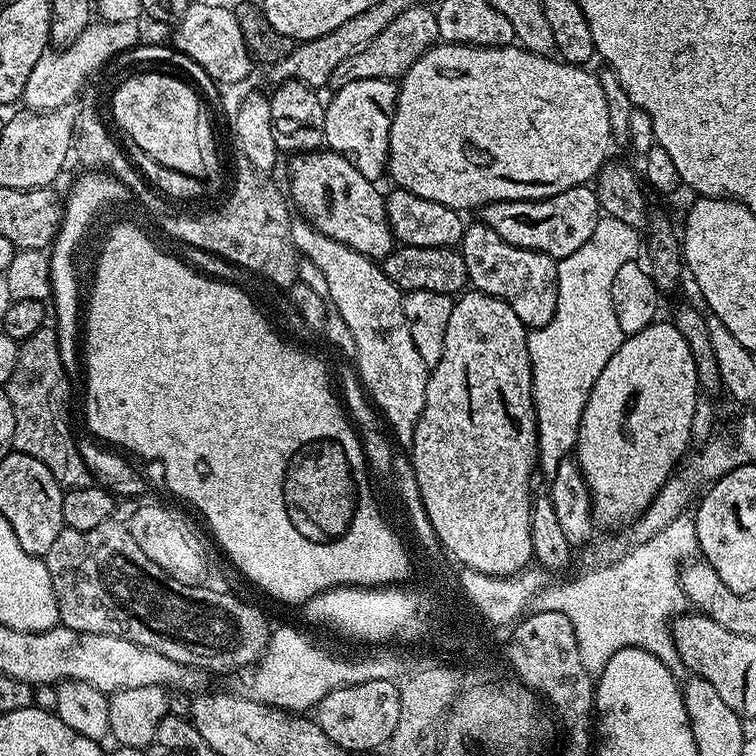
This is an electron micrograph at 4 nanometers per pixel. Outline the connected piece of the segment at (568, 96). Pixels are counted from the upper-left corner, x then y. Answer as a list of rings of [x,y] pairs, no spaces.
[[[437,42],[428,49],[410,70],[404,73],[398,84],[396,93],[396,113],[392,116],[390,126],[390,146],[388,147],[387,175],[392,175],[392,184],[405,188],[410,194],[418,194],[418,198],[426,198],[430,202],[442,202],[442,206],[450,206],[457,210],[473,208],[479,210],[487,204],[506,202],[507,200],[541,200],[554,194],[562,194],[562,190],[570,190],[595,181],[602,165],[609,163],[608,151],[614,145],[612,127],[610,126],[610,106],[606,102],[606,94],[602,90],[599,75],[579,64],[565,64],[559,58],[543,56],[528,52],[519,46],[507,48],[475,48],[472,44],[445,44]]]

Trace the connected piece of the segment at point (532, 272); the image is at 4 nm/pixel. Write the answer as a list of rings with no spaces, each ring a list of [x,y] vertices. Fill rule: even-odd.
[[[475,223],[465,227],[458,245],[458,251],[466,262],[468,284],[475,291],[507,302],[525,328],[531,330],[546,326],[550,318],[554,318],[554,310],[558,306],[557,261],[544,252],[510,246],[510,242],[506,242],[506,238],[498,238],[488,224]]]

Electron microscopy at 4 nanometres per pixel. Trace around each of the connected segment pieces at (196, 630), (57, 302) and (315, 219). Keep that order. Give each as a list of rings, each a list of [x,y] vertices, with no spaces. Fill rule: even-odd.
[[[119,515],[106,518],[92,530],[64,527],[42,559],[54,582],[63,627],[128,626],[130,642],[212,672],[247,669],[264,655],[270,623],[254,605],[243,604],[228,592],[175,581],[142,552]],[[126,610],[136,610],[136,620]]]
[[[84,170],[84,180],[76,184],[76,192],[67,192],[72,195],[72,204],[63,201],[63,217],[60,222],[55,240],[50,245],[50,312],[56,316],[54,323],[54,338],[58,342],[61,352],[62,366],[68,377],[76,378],[82,372],[82,292],[80,296],[80,272],[76,269],[76,251],[80,243],[88,236],[96,215],[103,208],[112,208],[115,204],[132,204],[134,197],[130,189],[122,181],[117,180],[106,171]]]
[[[302,152],[293,155],[291,160],[288,168],[292,179],[290,200],[295,207],[296,204],[300,207],[299,215],[330,238],[358,250],[358,254],[383,262],[394,247],[385,193],[380,193],[373,181],[362,178],[356,167],[337,152]]]

